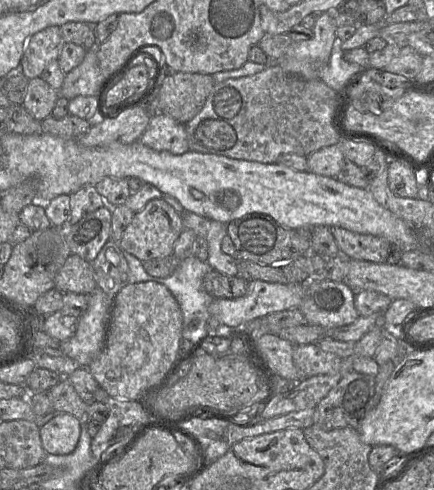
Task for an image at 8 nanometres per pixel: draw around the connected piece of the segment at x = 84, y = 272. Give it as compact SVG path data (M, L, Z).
M71 254L57 272L54 288L62 293L90 294L97 288L92 263Z

